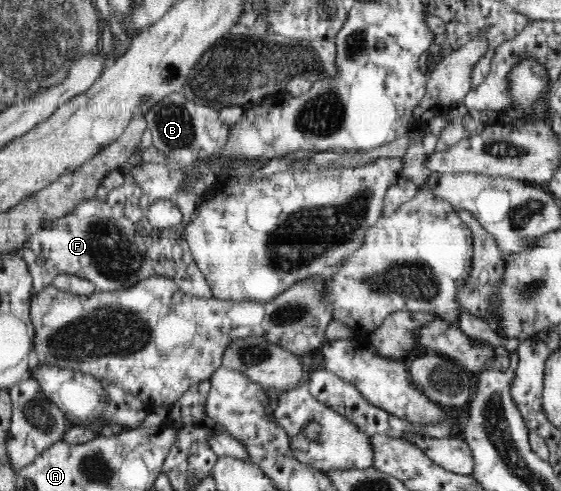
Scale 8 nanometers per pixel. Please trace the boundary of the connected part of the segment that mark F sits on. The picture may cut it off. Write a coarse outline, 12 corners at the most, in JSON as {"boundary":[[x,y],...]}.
{"boundary":[[126,181],[27,236],[34,294],[150,275],[212,297],[186,229],[157,232]]}

